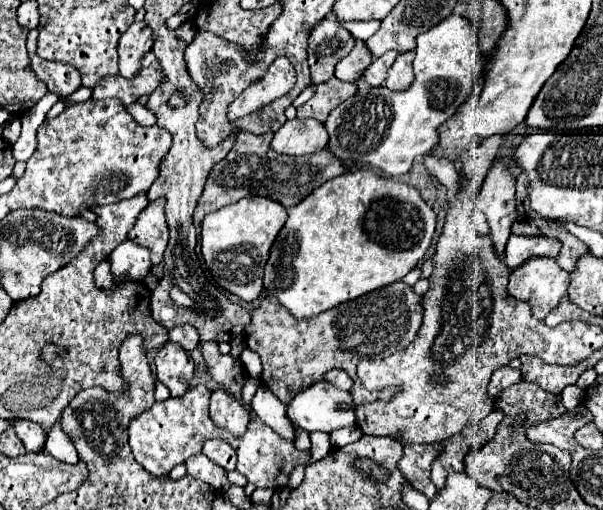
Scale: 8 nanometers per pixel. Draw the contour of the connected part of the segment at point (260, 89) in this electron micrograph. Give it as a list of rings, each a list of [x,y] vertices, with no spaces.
[[[277,57],[273,65],[265,71],[265,77],[253,81],[231,105],[227,111],[229,121],[237,121],[245,115],[255,113],[257,109],[265,107],[267,103],[287,95],[295,87],[297,75],[293,65],[285,57]]]

